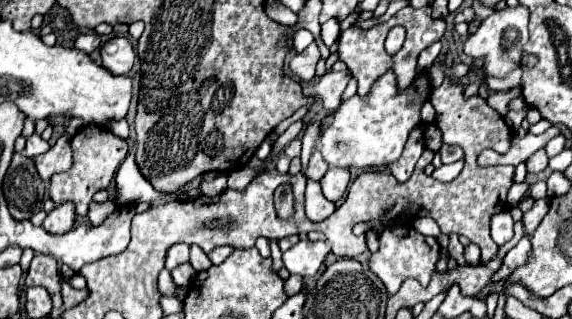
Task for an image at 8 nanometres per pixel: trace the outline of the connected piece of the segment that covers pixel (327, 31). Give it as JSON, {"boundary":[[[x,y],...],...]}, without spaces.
{"boundary":[[[326,21],[326,23],[322,23],[320,37],[322,37],[322,41],[324,41],[326,47],[330,47],[330,45],[336,41],[336,37],[338,37],[338,33],[340,33],[338,25],[340,25],[338,21]]]}

